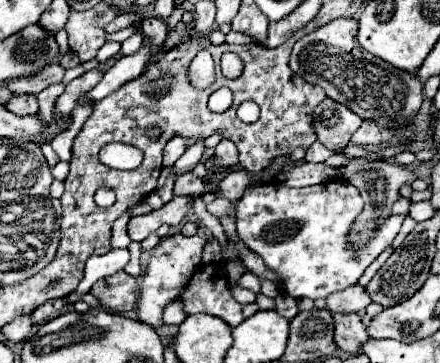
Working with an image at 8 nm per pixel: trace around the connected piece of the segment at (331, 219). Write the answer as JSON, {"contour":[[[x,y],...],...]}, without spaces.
{"contour":[[[329,180],[325,184],[305,186],[305,188],[289,188],[283,182],[267,182],[249,186],[245,190],[245,196],[237,202],[237,234],[239,238],[257,254],[267,265],[269,270],[277,274],[277,284],[282,290],[293,298],[327,298],[333,292],[345,290],[361,278],[363,270],[387,248],[391,246],[395,236],[399,233],[405,216],[391,214],[389,218],[377,228],[375,236],[367,243],[367,246],[359,252],[353,252],[347,248],[347,230],[357,218],[357,214],[363,210],[363,198],[359,190],[351,184],[345,184],[343,180]]]}

